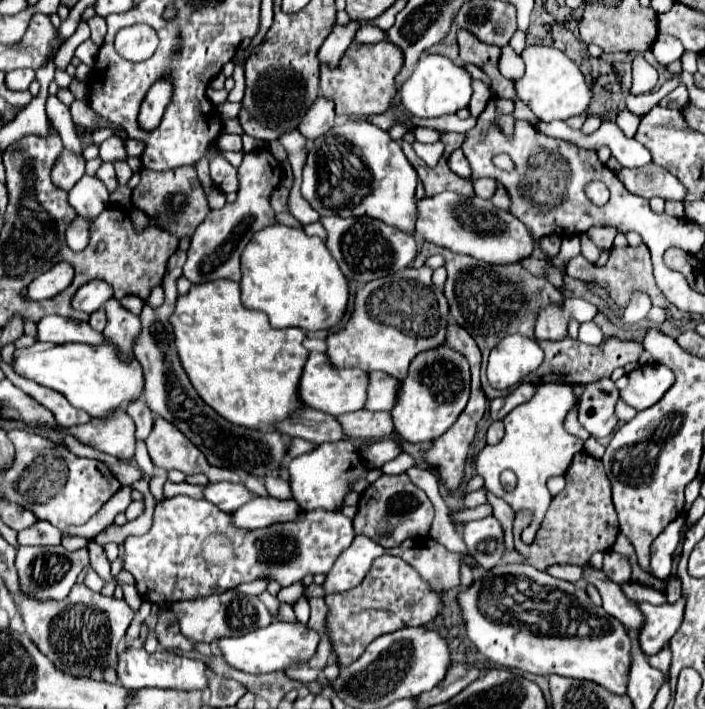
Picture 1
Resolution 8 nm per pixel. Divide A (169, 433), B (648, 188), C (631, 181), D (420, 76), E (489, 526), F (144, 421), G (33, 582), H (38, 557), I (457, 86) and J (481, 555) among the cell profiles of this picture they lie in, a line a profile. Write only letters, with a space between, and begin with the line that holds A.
A
B C
D I
E J
F
G H

